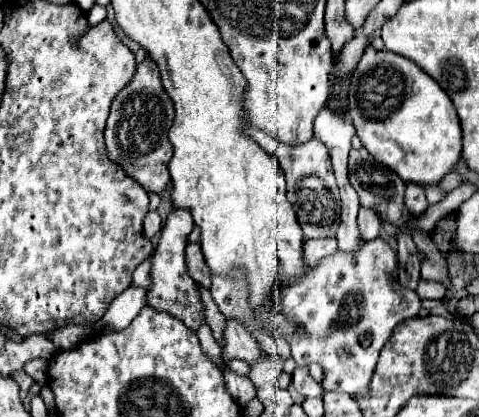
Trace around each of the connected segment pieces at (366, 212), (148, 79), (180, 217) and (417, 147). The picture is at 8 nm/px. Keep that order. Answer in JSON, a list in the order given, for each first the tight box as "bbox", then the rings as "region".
[{"bbox":[357,209,381,239],"region":[[[359,209],[359,217],[357,217],[357,225],[359,225],[359,235],[361,239],[375,239],[381,235],[381,221],[377,217],[377,213],[373,213],[373,209]]]},{"bbox":[105,57,175,193],"region":[[[151,57],[137,65],[137,71],[129,85],[113,99],[111,113],[105,127],[107,155],[113,163],[119,163],[137,183],[149,193],[161,193],[169,183],[167,163],[173,155],[173,145],[167,139],[175,109],[173,101],[165,93],[159,77],[159,67]]]},{"bbox":[147,209,205,331],"region":[[[187,209],[171,211],[167,217],[167,223],[163,227],[163,235],[159,237],[159,245],[151,255],[151,285],[147,287],[147,305],[165,311],[171,317],[185,323],[191,331],[197,331],[205,323],[205,305],[199,295],[197,283],[189,277],[185,269],[185,247],[187,247],[187,235],[193,229],[193,219]]]},{"bbox":[349,49,461,185],"region":[[[365,49],[349,85],[349,115],[363,147],[377,157],[377,161],[399,173],[405,183],[437,185],[449,171],[453,171],[461,157],[461,123],[449,95],[413,61],[387,49]]]}]

